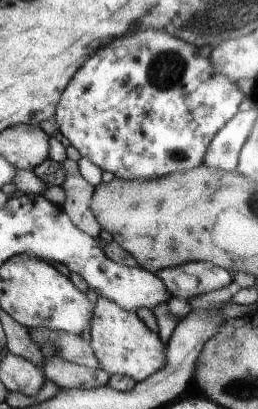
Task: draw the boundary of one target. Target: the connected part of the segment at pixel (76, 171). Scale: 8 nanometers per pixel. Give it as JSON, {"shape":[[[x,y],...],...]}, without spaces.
{"shape":[[[68,158],[63,165],[67,172],[67,179],[63,184],[67,199],[63,207],[78,228],[99,239],[103,226],[98,222],[91,207],[96,187],[84,178],[79,163],[75,160]]]}

